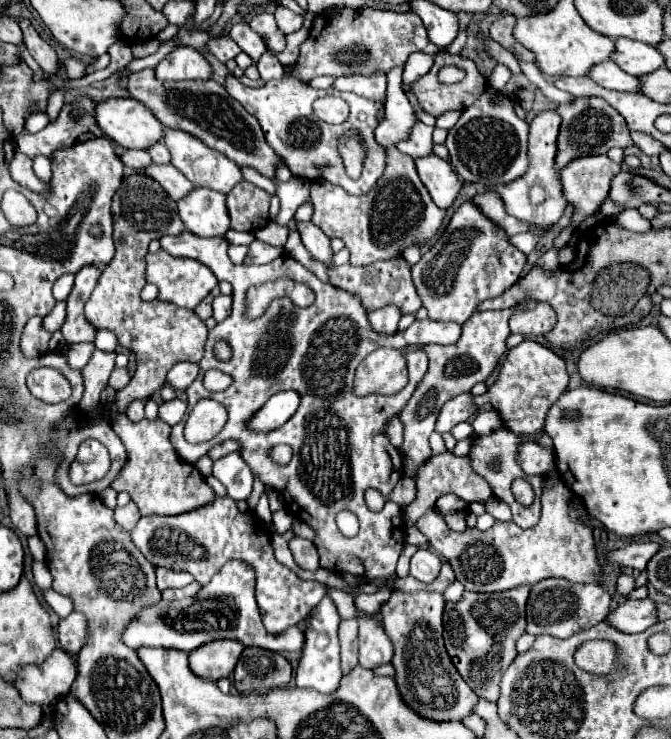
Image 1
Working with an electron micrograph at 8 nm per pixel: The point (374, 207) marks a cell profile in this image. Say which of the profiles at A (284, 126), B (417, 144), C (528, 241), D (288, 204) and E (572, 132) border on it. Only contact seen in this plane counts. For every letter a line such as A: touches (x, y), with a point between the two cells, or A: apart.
A: touches (377, 179)
B: touches (404, 152)
C: apart
D: touches (309, 191)
E: apart

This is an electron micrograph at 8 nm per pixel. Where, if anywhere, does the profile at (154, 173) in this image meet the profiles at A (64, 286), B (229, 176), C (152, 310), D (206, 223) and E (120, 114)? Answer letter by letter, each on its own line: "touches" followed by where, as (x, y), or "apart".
A: apart
B: touches (183, 174)
C: touches (160, 185)
D: touches (186, 194)
E: apart

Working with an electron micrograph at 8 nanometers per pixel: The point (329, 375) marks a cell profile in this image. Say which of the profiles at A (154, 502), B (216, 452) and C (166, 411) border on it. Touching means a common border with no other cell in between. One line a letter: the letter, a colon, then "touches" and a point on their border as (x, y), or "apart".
A: touches (174, 448)
B: touches (224, 442)
C: touches (179, 421)

